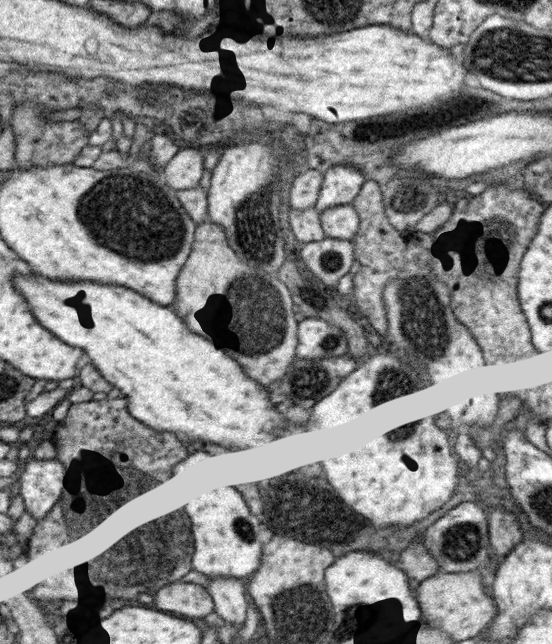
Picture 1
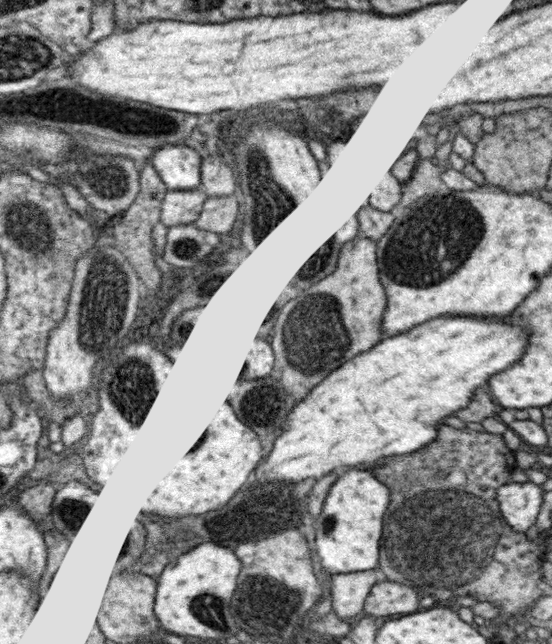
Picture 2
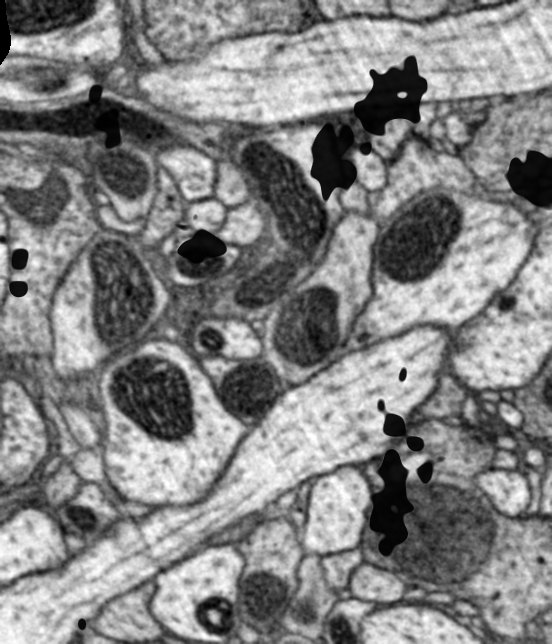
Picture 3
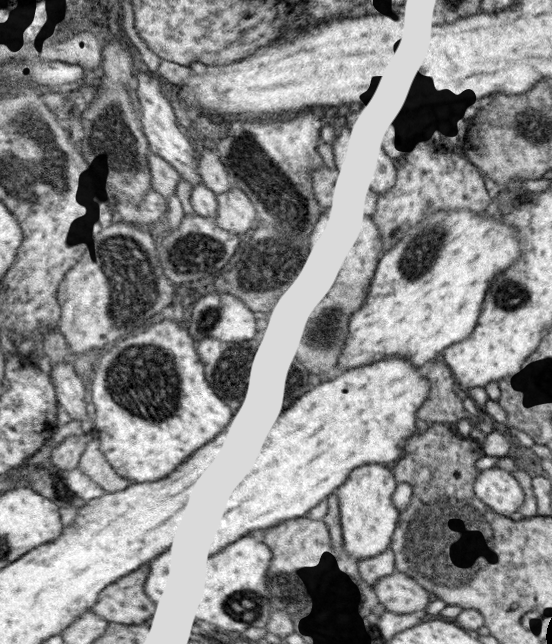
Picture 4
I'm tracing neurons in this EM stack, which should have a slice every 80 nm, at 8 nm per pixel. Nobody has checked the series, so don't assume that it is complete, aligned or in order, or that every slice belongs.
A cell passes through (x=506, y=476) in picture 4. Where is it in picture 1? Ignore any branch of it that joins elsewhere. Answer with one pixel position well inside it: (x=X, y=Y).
(x=42, y=481)

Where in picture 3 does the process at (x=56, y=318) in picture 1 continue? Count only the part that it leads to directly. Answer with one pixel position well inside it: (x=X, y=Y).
(x=351, y=413)

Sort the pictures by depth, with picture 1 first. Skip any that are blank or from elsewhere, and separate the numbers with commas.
1, 2, 3, 4

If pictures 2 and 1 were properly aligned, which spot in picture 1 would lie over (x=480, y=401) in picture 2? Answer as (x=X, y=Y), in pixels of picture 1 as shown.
(x=91, y=373)

